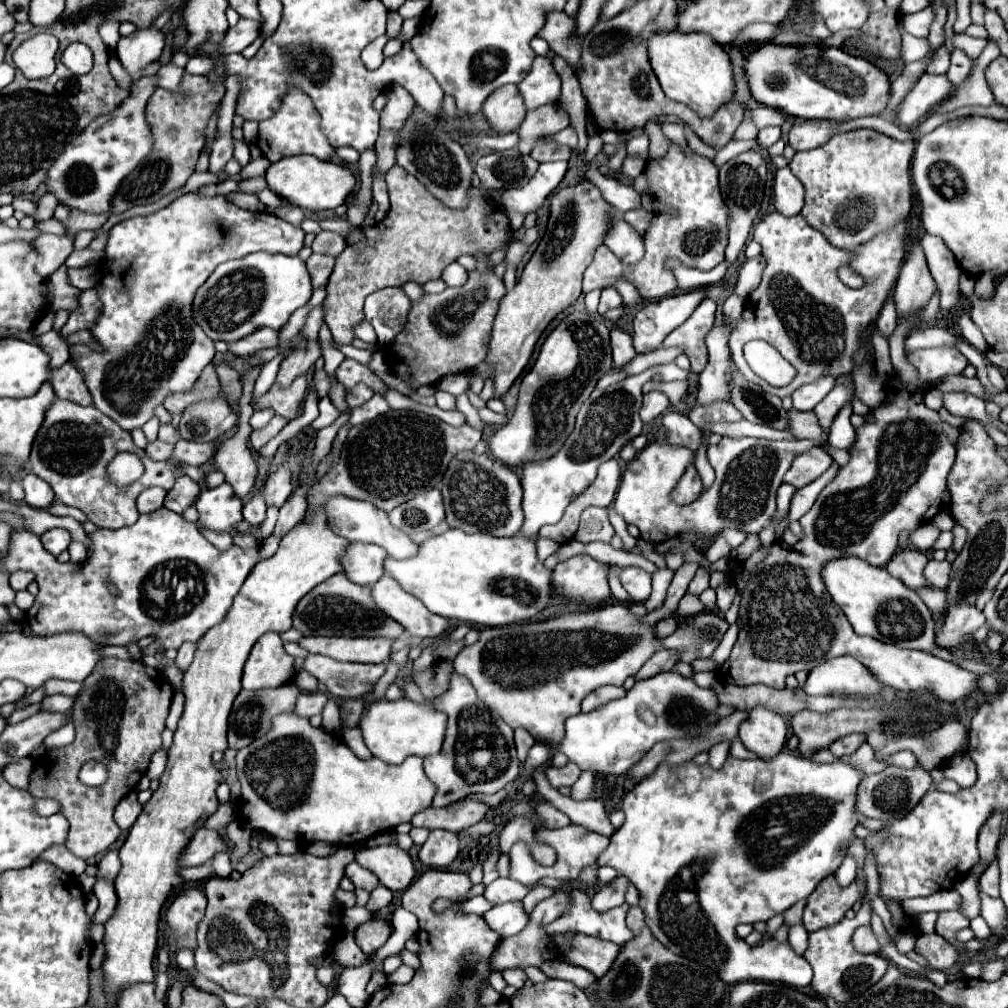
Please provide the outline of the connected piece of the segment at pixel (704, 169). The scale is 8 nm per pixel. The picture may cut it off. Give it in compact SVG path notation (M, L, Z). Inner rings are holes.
M671 145L667 155L661 161L649 161L645 167L645 175L649 177L649 185L655 193L657 199L663 199L667 205L675 207L679 211L677 217L673 215L657 215L651 223L651 227L645 233L645 257L641 259L639 265L635 267L623 267L619 265L617 257L605 247L601 245L595 251L595 259L593 263L587 267L585 275L583 275L583 293L589 293L593 289L601 289L605 285L611 285L619 275L625 277L627 281L631 281L637 291L643 295L643 299L659 299L659 297L667 297L669 293L673 293L673 289L677 287L673 275L663 267L663 261L667 257L675 257L679 259L683 265L689 267L689 261L707 261L705 269L713 269L717 265L717 261L723 261L723 253L727 247L727 207L723 207L723 199L719 195L719 181L717 181L717 167L699 155L685 155L677 145Z

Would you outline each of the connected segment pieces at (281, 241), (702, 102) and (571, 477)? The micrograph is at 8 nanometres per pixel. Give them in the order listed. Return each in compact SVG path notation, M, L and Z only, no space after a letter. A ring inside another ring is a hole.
M189 193L189 195L183 195L179 199L175 199L171 205L163 207L161 211L157 213L151 213L151 215L145 215L145 217L133 217L133 219L127 219L127 221L121 221L117 223L115 227L111 227L109 235L107 235L107 247L105 247L105 253L107 253L107 267L103 271L103 277L99 281L99 297L103 301L103 315L97 319L97 325L91 329L93 337L101 343L101 347L105 349L103 353L95 353L91 351L89 347L85 345L73 345L71 347L71 353L77 355L79 359L79 369L83 371L83 377L85 377L85 385L93 397L93 403L99 411L103 411L107 417L111 417L119 427L131 431L131 429L137 429L137 427L143 427L151 417L153 417L153 409L157 405L163 403L163 399L169 395L169 393L175 393L175 391L189 391L193 387L193 383L183 383L183 377L189 377L189 365L185 365L189 359L193 363L193 369L199 369L199 373L195 373L197 377L201 375L203 367L209 365L213 361L213 355L215 355L215 347L213 347L213 341L207 339L207 335L203 335L203 331L199 327L195 327L193 319L191 319L191 299L195 295L195 291L207 281L207 277L211 275L211 271L221 265L223 261L229 261L229 259L241 259L243 255L249 255L249 253L255 253L255 251L267 251L267 253L281 253L281 255L297 255L301 249L303 249L303 229L299 227L293 227L291 223L275 217L275 215L265 215L265 213L251 213L251 211L245 211L245 209L239 209L237 205L233 203L227 203L225 197L197 197L195 193ZM187 333L195 333L195 339L199 339L199 349L197 347L185 347L185 335Z
M679 27L671 31L655 31L647 41L647 51L651 69L669 99L689 105L699 115L713 115L717 107L731 101L735 87L731 61L725 49L715 43L711 35L699 31L685 33Z
M669 363L669 365L647 369L639 375L631 375L623 383L611 385L607 389L595 389L579 409L575 429L569 435L567 443L549 459L523 463L521 487L523 487L525 521L523 521L523 527L519 529L519 535L527 539L535 539L543 525L557 523L563 517L565 507L593 483L597 475L597 467L603 461L613 459L623 445L627 445L641 433L641 427L643 427L639 419L639 407L643 397L641 389L643 389L643 383L649 381L653 373L661 373L663 379L667 381L685 381L689 375L689 371L679 369L675 363Z

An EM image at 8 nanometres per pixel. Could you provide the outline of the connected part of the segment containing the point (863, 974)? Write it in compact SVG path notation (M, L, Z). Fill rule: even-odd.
M868 853L864 861L864 871L866 874L867 897L862 899L861 909L857 911L857 915L853 919L841 919L835 925L823 927L815 933L809 933L809 945L807 951L803 953L803 957L809 961L809 965L813 967L813 981L811 981L811 989L821 997L821 999L833 999L837 1005L845 1007L853 997L865 993L867 989L871 989L887 971L887 961L879 955L863 955L859 951L855 951L851 937L853 931L861 925L869 925L871 919L871 907L869 907L869 899L879 896L879 874L875 857Z

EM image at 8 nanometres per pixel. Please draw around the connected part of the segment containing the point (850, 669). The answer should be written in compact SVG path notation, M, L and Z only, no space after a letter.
M839 657L809 671L809 677L801 689L807 695L873 697L879 693L881 683L867 673L855 657Z

